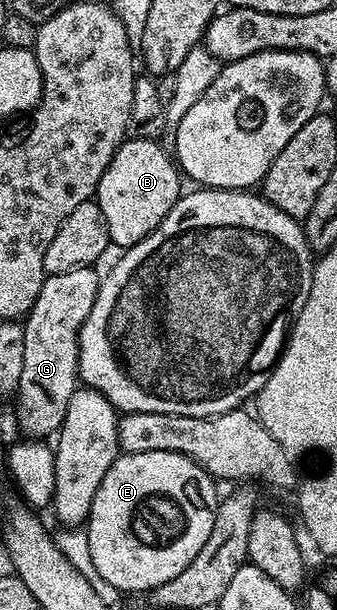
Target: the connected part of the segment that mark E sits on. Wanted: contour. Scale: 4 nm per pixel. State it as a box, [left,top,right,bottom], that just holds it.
[87,450,219,594]

